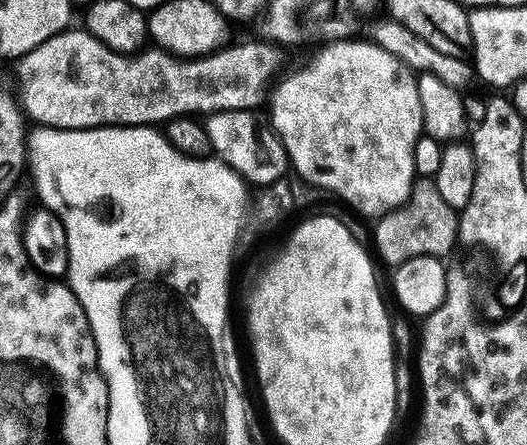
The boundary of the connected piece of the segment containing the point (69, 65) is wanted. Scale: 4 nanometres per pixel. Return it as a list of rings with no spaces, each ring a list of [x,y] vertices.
[[[70,27],[64,33],[57,33],[51,39],[39,43],[39,47],[24,53],[16,62],[17,89],[21,92],[19,105],[30,122],[50,129],[100,129],[103,125],[153,127],[175,117],[199,115],[197,113],[208,115],[236,109],[256,110],[257,104],[264,97],[266,100],[271,82],[278,76],[276,73],[281,69],[282,53],[276,44],[260,40],[245,41],[242,45],[229,43],[205,57],[182,59],[156,47],[128,55],[116,53],[95,39],[88,29]]]

